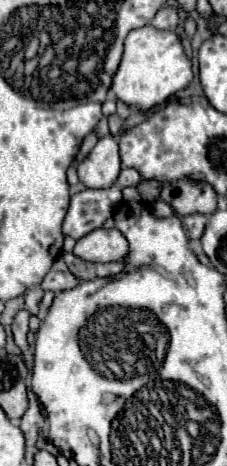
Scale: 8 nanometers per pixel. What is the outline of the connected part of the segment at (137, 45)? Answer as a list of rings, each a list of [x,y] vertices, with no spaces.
[[[150,24],[136,28],[126,36],[122,62],[112,78],[110,90],[122,100],[132,112],[144,112],[178,90],[186,88],[192,80],[192,64],[182,50],[180,36],[176,32],[160,32]]]

